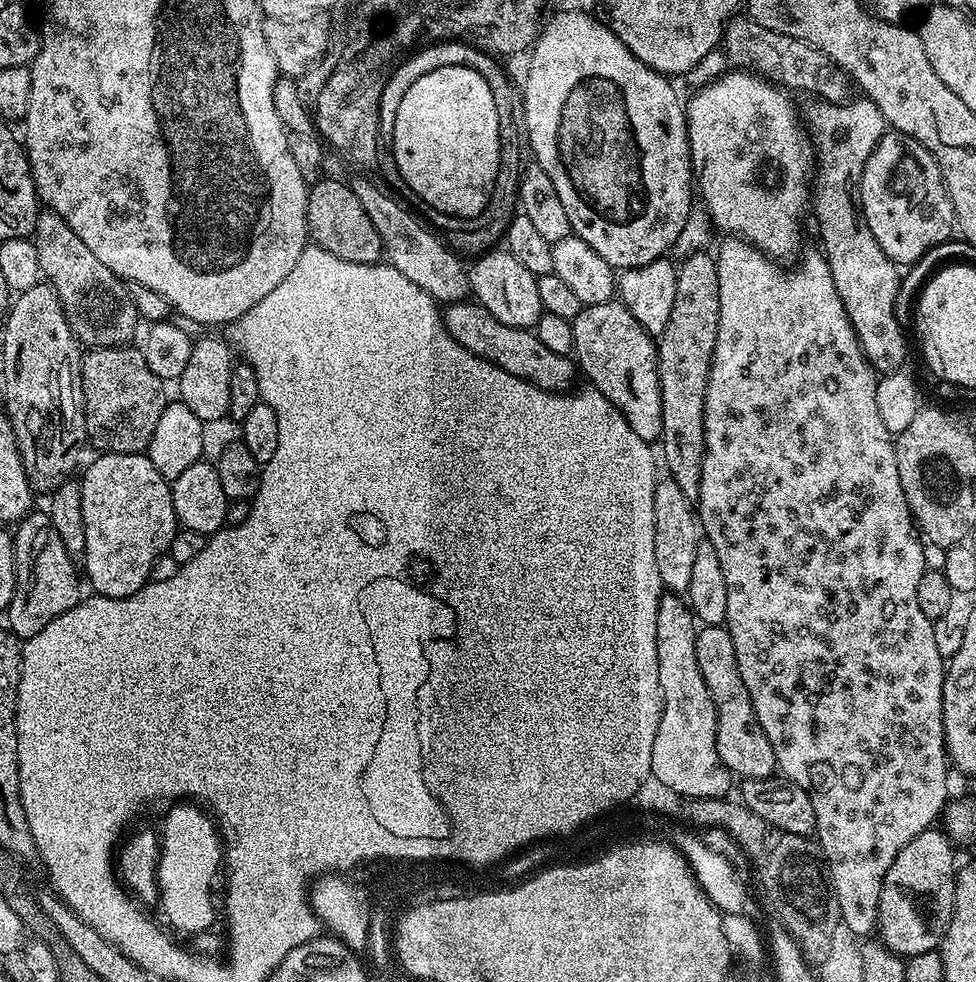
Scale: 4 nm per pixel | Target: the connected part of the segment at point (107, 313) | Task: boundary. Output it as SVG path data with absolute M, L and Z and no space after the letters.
M44 210L36 217L36 231L34 239L38 246L38 262L40 263L41 273L46 277L47 283L51 284L52 289L58 294L62 302L62 308L66 314L72 333L81 345L89 349L94 348L123 348L133 343L132 335L136 332L138 317L136 307L128 293L128 284L110 270L103 262L98 262L94 254L86 247L86 242L66 226L66 222L57 212Z

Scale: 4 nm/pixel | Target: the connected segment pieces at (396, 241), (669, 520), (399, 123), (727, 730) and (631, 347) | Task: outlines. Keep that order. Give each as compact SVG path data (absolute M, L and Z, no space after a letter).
M364 178L353 179L351 186L369 215L370 222L378 230L379 237L383 240L385 257L392 267L404 274L410 282L414 282L419 289L426 290L437 303L450 305L471 295L467 269L463 268L460 262L462 260L442 238L440 240L398 201L370 181Z
M671 478L659 479L654 494L655 538L654 556L659 578L667 591L687 593L694 567L695 551L700 541L700 527L692 501Z
M442 66L438 70L430 70L430 74L422 74L422 78L406 90L398 106L390 151L394 154L401 181L405 185L408 183L409 190L422 203L448 216L479 217L491 198L500 169L498 110L486 78L466 66Z
M709 624L701 627L696 633L694 654L698 658L698 670L706 678L706 690L714 698L716 707L716 749L718 758L728 771L740 778L769 778L777 771L774 758L774 746L766 738L766 730L754 714L754 702L750 702L750 690L742 682L738 670L738 654L734 654L734 638L730 638L727 627Z
M619 299L605 304L581 307L572 320L574 330L574 360L579 371L588 375L587 383L598 389L630 422L638 438L649 442L662 437L662 398L660 397L660 371L656 361L657 341L626 310Z

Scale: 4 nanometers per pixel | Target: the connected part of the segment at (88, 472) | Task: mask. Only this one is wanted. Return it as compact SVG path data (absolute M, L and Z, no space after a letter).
M108 450L85 470L84 477L79 477L78 483L82 490L82 522L86 522L82 572L87 583L88 580L92 583L91 591L106 598L126 598L142 590L152 580L154 562L167 553L178 531L169 481L154 470L154 462L150 462L146 454L136 450Z

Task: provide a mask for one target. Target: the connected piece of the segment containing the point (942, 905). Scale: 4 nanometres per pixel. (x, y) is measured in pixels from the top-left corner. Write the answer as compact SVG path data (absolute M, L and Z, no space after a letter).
M929 830L918 834L890 862L882 882L876 928L881 944L901 958L937 951L944 931L952 920L956 893L956 852L952 840L943 831Z

